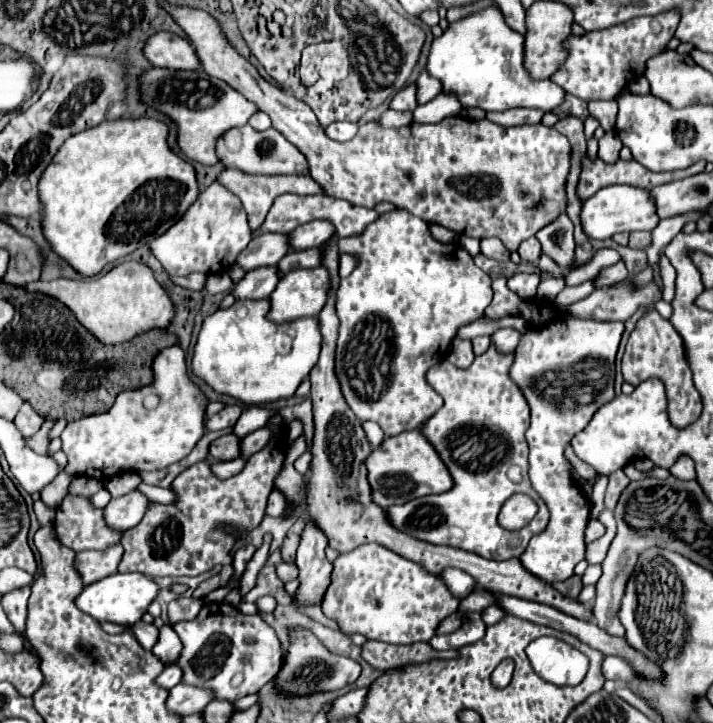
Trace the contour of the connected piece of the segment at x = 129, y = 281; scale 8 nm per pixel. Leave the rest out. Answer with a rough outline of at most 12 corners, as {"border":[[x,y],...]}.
{"border":[[148,265],[34,281],[102,343],[168,327],[174,301]]}

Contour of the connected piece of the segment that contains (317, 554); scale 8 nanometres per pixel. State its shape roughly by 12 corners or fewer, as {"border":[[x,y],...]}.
{"border":[[306,523],[296,553],[298,605],[320,605],[332,565],[326,537]]}

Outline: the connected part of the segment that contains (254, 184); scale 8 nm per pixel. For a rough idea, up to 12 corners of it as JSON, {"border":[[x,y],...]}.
{"border":[[228,167],[218,181],[236,193],[252,231],[282,193],[322,193],[310,175],[250,175]]}

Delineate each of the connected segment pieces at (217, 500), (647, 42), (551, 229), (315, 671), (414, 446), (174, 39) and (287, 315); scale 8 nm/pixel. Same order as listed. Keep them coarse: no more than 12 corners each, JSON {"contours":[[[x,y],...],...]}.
{"contours":[[[280,415],[240,475],[208,459],[172,483],[120,541],[118,571],[200,575],[230,565],[264,519],[286,457]],[[680,13],[566,39],[552,81],[616,99],[674,37]],[[566,213],[536,233],[560,267],[574,261],[574,225]],[[292,631],[276,685],[310,695],[352,685],[360,665]],[[420,431],[366,459],[380,507],[446,493],[454,483]],[[170,31],[152,35],[144,55],[154,67],[198,71],[190,41]],[[326,267],[286,273],[268,319],[314,317],[326,305]]]}

